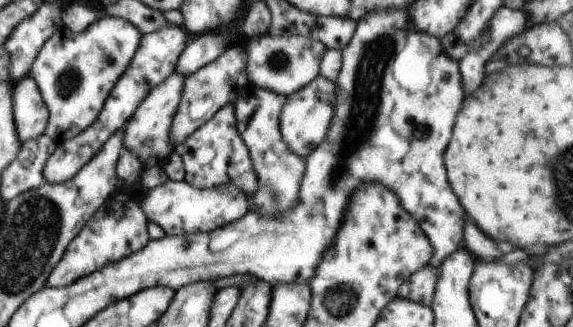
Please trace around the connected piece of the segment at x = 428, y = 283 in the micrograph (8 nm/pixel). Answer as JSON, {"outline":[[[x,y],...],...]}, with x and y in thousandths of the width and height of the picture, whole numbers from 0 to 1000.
{"outline":[[[759,810],[742,813],[728,838],[721,838],[710,862],[700,869],[693,908],[754,936],[764,859],[764,820]]]}

